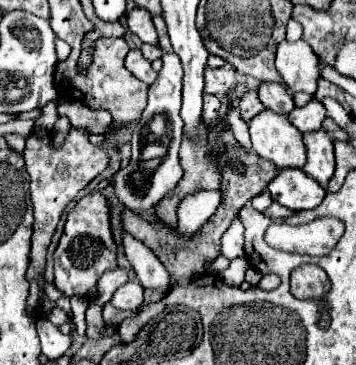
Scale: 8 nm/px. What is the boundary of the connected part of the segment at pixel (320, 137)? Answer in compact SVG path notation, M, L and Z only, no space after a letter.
M325 130L309 132L303 136L303 142L307 146L307 162L303 166L303 172L311 178L315 178L323 188L327 186L329 178L335 172L335 156L333 156L333 140Z

